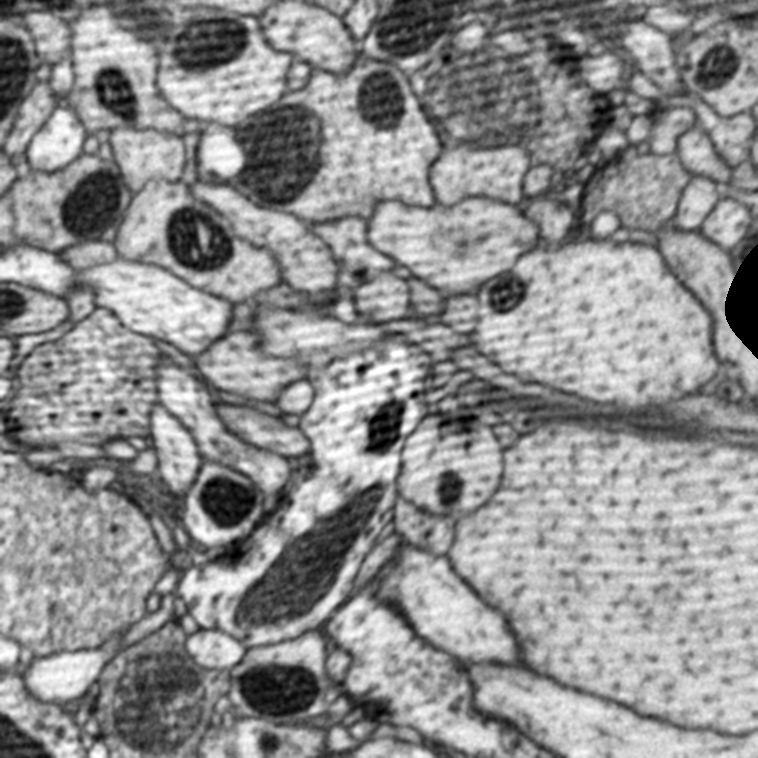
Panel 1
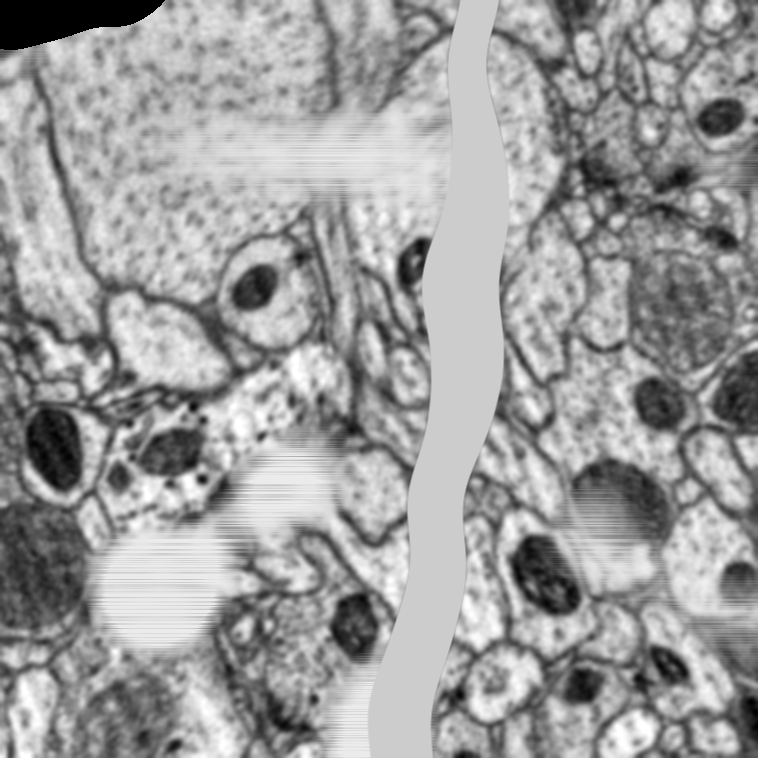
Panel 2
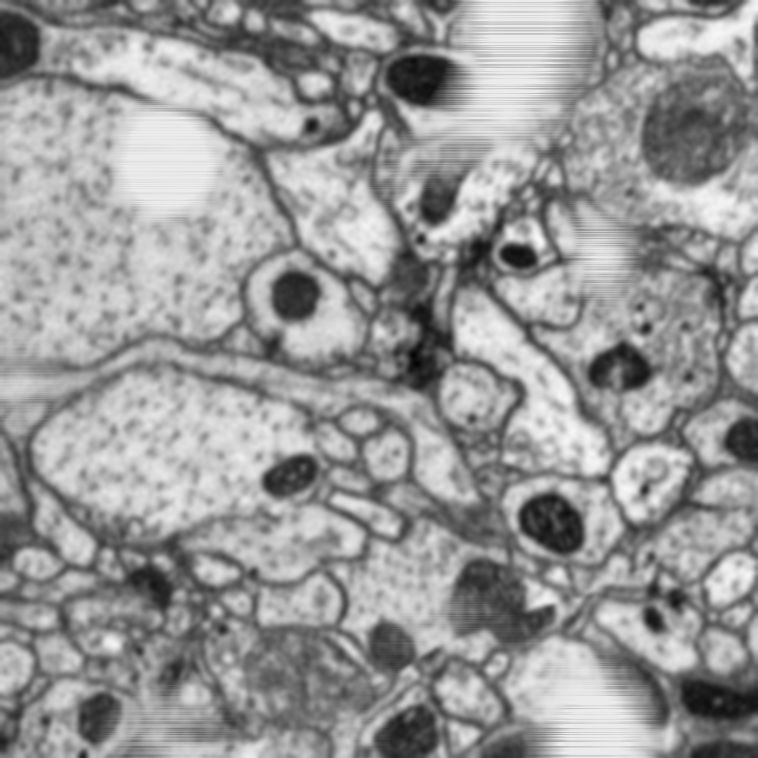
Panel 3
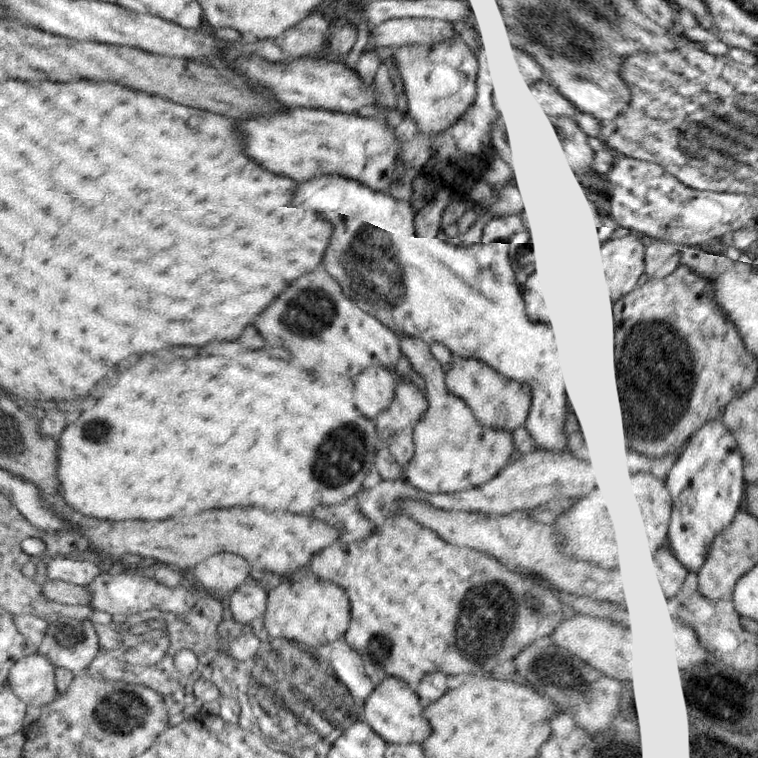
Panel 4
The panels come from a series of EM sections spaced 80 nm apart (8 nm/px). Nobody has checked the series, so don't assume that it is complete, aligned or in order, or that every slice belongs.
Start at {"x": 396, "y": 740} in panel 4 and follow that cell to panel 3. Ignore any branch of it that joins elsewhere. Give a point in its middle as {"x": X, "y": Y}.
{"x": 463, "y": 692}

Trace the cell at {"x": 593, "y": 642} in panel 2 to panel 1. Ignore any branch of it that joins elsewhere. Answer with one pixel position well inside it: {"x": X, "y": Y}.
{"x": 142, "y": 154}

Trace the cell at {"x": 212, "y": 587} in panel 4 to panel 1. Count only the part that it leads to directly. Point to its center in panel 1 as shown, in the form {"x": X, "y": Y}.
{"x": 555, "y": 222}

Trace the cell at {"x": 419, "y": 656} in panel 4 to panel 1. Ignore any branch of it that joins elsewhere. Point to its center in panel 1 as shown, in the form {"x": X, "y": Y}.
{"x": 331, "y": 148}

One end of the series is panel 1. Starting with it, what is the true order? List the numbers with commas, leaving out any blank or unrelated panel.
1, 2, 3, 4

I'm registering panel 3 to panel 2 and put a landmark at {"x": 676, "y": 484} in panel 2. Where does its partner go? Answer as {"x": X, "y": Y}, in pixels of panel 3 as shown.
{"x": 496, "y": 659}

